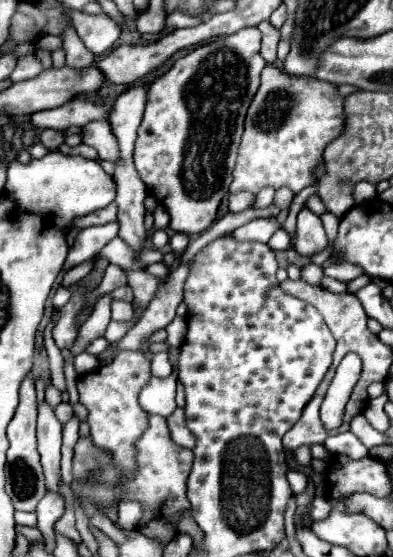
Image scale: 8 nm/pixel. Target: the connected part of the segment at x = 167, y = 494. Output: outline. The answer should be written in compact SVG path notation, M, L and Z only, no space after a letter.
M150 414L148 418L148 430L138 440L138 472L132 480L126 482L126 496L124 500L138 500L142 502L144 518L138 524L138 532L150 538L162 538L168 540L176 534L176 516L184 508L190 508L190 502L186 498L186 480L192 470L194 454L188 448L180 448L172 442L166 420L162 416Z

